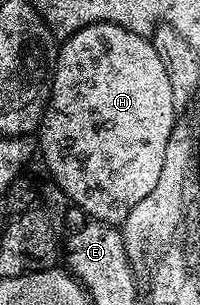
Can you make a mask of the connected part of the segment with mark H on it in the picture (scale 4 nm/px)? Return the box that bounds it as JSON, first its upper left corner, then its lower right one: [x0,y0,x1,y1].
[36,24,176,225]

